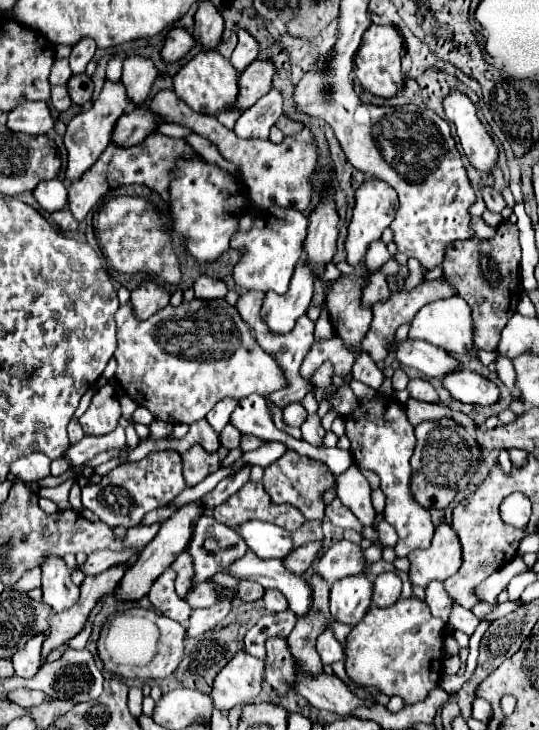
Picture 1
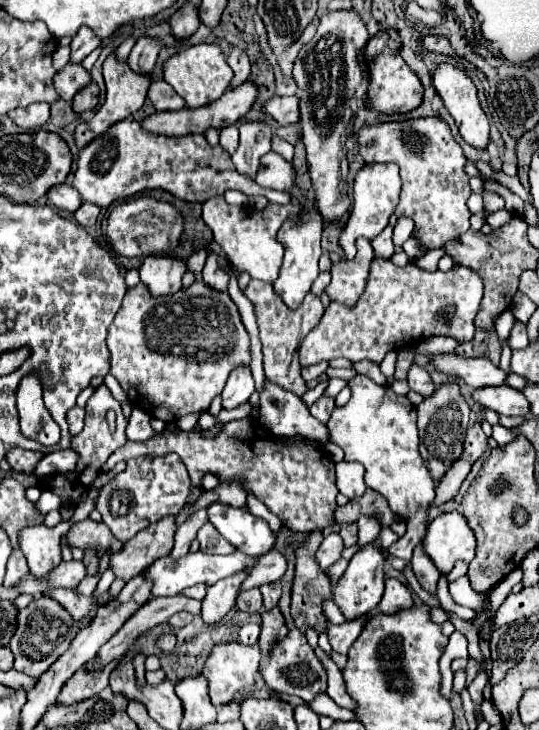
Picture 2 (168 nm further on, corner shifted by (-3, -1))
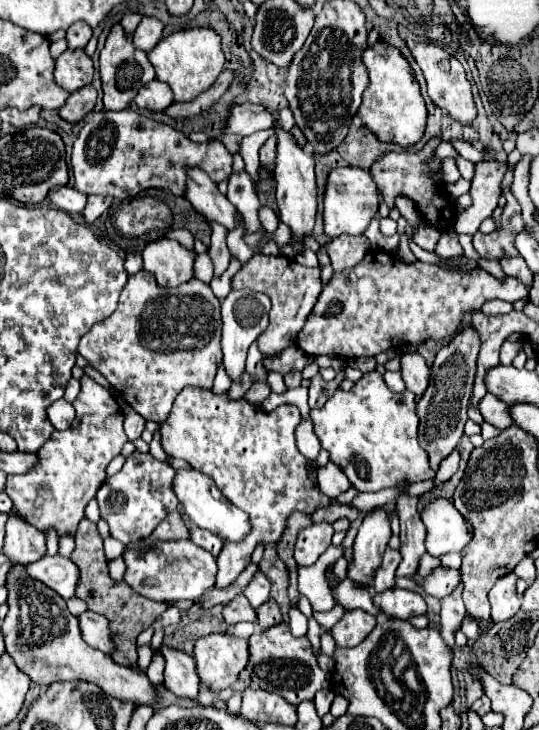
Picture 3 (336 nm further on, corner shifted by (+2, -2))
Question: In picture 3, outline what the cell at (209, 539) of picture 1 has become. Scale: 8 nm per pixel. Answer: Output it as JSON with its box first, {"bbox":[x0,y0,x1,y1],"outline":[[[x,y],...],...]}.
{"bbox":[190,527,224,557],"outline":[[[190,527],[190,539],[192,539],[196,545],[200,545],[202,549],[210,551],[214,557],[218,557],[218,553],[220,553],[222,547],[224,547],[224,541],[222,541],[220,537],[216,537],[216,535],[212,535],[210,531],[204,531],[204,529],[200,529],[200,527]]]}

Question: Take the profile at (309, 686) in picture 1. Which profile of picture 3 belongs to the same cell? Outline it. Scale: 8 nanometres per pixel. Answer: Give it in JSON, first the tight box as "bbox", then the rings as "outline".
{"bbox":[246,621,328,705],"outline":[[[284,621],[276,627],[270,627],[268,631],[260,631],[250,637],[250,661],[246,669],[252,675],[254,687],[282,695],[292,705],[298,705],[300,701],[312,701],[318,689],[328,687],[328,677],[312,655],[308,637],[292,637],[290,627]]]}

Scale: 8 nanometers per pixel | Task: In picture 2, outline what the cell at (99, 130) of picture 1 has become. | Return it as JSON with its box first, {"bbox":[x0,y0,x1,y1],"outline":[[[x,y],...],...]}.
{"bbox":[75,54,151,146],"outline":[[[109,54],[103,62],[103,78],[105,78],[105,86],[107,86],[107,100],[105,104],[95,112],[95,116],[83,124],[77,126],[75,130],[75,142],[77,146],[85,146],[85,142],[91,142],[93,138],[97,138],[97,134],[103,134],[109,126],[113,126],[113,122],[119,122],[121,118],[129,118],[131,114],[135,114],[145,98],[147,98],[147,88],[151,84],[151,78],[149,74],[139,74],[139,72],[133,72],[129,68],[127,62],[119,62],[115,54]]]}

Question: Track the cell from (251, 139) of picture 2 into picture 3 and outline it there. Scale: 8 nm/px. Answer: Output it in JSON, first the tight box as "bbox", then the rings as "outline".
{"bbox":[228,169,260,231],"outline":[[[246,169],[232,173],[228,179],[228,201],[242,213],[246,231],[260,231],[260,221],[258,221],[258,195],[256,195],[256,185],[252,177],[246,173]]]}

